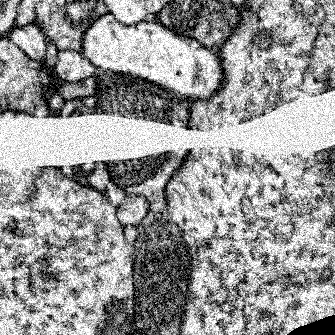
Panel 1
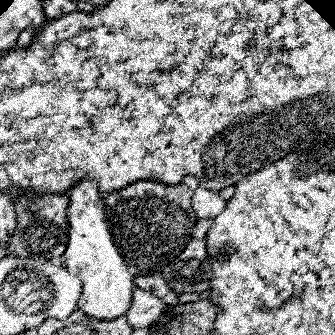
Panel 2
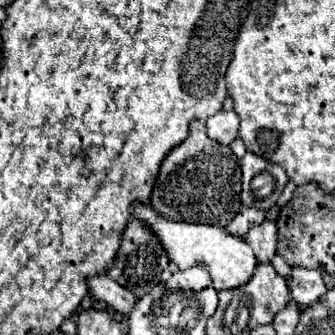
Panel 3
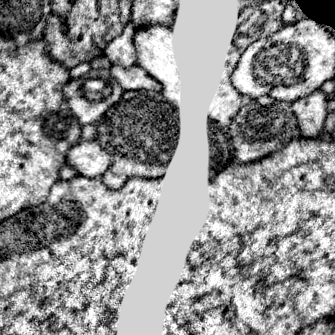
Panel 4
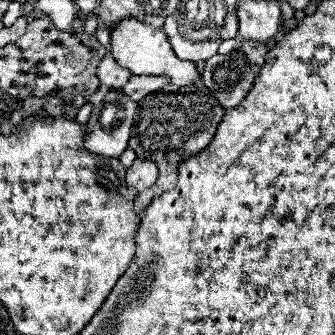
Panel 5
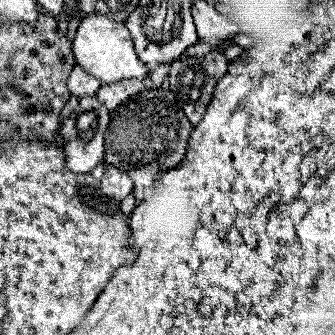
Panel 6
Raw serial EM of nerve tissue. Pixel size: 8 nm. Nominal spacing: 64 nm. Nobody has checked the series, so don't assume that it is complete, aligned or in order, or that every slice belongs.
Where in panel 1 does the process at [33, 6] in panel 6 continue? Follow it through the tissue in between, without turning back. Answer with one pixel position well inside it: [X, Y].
[31, 39]

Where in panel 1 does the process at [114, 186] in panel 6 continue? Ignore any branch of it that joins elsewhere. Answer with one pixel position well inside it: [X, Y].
[132, 212]

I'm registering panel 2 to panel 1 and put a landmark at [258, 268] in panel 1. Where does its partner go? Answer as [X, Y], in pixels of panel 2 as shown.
[202, 60]

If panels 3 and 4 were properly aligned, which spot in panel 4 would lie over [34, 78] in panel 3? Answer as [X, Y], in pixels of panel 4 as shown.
[226, 334]

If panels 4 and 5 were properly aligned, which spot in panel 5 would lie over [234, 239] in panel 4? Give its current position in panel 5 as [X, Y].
[262, 176]

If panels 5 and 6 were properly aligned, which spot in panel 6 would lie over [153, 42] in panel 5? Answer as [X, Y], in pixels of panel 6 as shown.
[120, 44]

